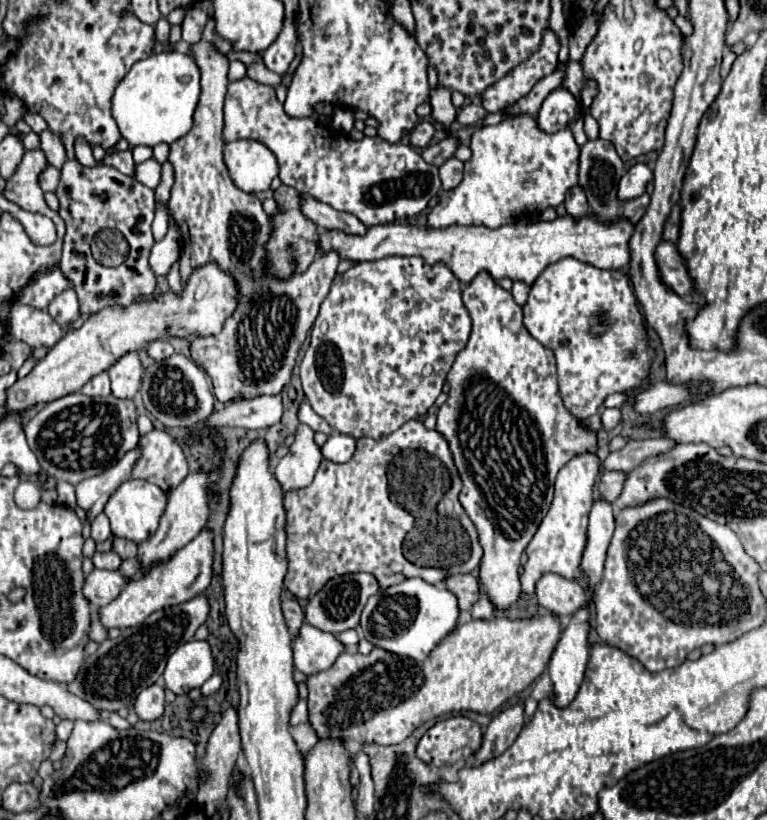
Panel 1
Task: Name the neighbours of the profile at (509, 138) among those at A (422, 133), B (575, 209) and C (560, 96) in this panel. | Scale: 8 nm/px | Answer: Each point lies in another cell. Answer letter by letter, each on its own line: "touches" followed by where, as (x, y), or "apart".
A: apart
B: touches (567, 192)
C: touches (548, 131)

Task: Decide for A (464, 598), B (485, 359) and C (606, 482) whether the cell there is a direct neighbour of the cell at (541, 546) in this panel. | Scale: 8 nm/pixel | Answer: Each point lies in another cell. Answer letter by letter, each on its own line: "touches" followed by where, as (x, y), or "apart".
A: apart
B: touches (553, 494)
C: touches (596, 484)

